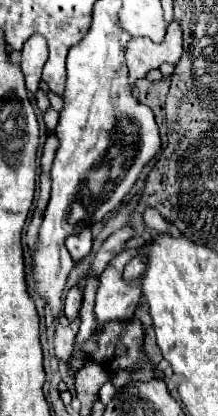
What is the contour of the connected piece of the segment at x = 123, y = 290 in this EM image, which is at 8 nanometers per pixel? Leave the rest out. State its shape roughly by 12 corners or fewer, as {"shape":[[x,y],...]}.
{"shape":[[125,249],[101,273],[95,301],[99,327],[131,319],[141,283],[123,279],[137,249]]}

